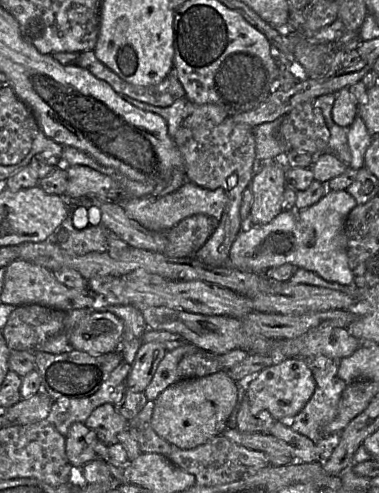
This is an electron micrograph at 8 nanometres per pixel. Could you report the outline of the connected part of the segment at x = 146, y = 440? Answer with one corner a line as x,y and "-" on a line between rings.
148,400
138,415
128,422
128,429
142,453
159,453
166,456
171,450
171,444
152,428
153,409
154,401

